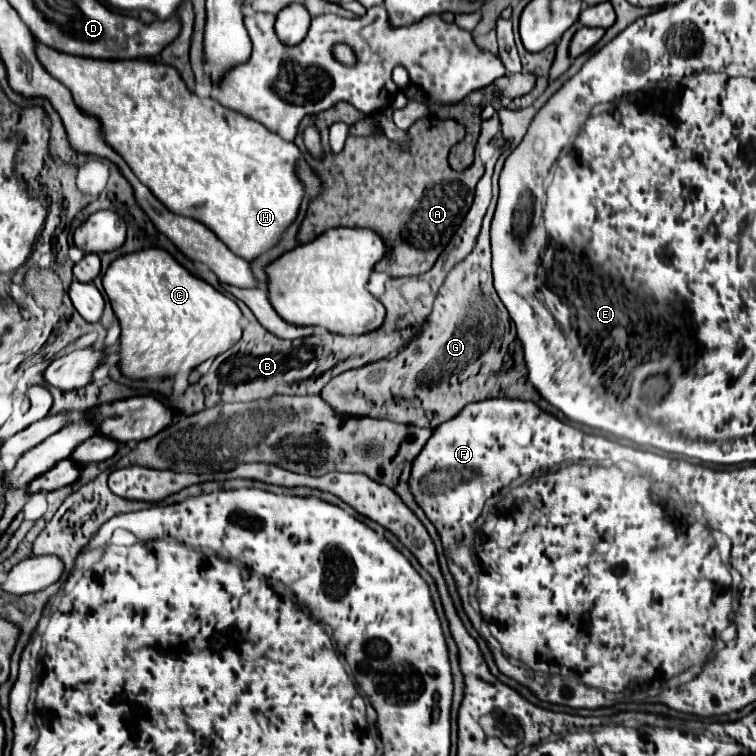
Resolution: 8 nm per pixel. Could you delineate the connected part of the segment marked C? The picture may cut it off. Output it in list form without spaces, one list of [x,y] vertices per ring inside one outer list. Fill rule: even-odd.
[[[145,248],[117,258],[103,276],[103,288],[121,326],[119,368],[131,380],[191,372],[241,338],[241,310],[237,304],[189,274],[165,250]]]

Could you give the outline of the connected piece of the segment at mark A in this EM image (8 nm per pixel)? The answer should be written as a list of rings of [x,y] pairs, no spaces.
[[[339,102],[317,116],[305,116],[301,120],[299,132],[293,140],[295,146],[305,152],[301,138],[303,126],[315,124],[319,130],[323,130],[325,158],[313,160],[309,154],[305,156],[307,164],[321,178],[323,192],[309,202],[307,214],[297,232],[297,242],[311,242],[325,230],[339,226],[369,228],[383,236],[387,246],[387,254],[377,262],[375,272],[385,272],[393,278],[425,274],[435,264],[471,206],[473,188],[483,176],[485,168],[479,158],[479,148],[475,152],[475,162],[467,170],[455,172],[449,166],[447,156],[451,146],[463,140],[465,128],[455,120],[427,116],[409,128],[407,148],[397,142],[389,142],[387,136],[375,132],[369,136],[369,140],[349,136],[341,154],[331,152],[327,140],[331,124],[345,122],[347,126],[353,126],[357,120],[361,120],[361,116],[367,114],[359,112],[349,102]]]

